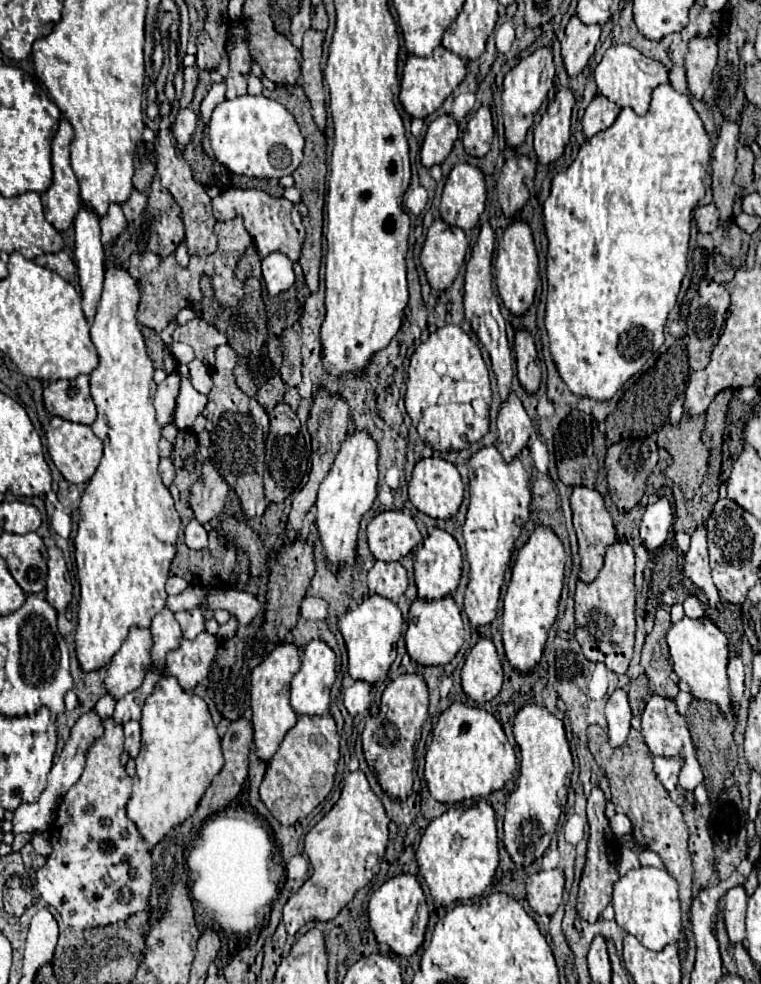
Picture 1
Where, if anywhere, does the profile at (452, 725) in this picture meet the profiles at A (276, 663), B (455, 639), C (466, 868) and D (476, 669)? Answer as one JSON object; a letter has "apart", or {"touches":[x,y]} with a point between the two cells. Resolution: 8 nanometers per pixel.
{"A":"apart","B":"apart","C":{"touches":[468,801]},"D":{"touches":[478,704]}}

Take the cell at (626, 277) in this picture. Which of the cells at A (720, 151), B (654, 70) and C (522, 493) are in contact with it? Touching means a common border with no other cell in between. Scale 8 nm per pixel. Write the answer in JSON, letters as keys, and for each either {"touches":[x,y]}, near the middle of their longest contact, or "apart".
{"A":{"touches":[710,160]},"B":{"touches":[649,103]},"C":"apart"}

